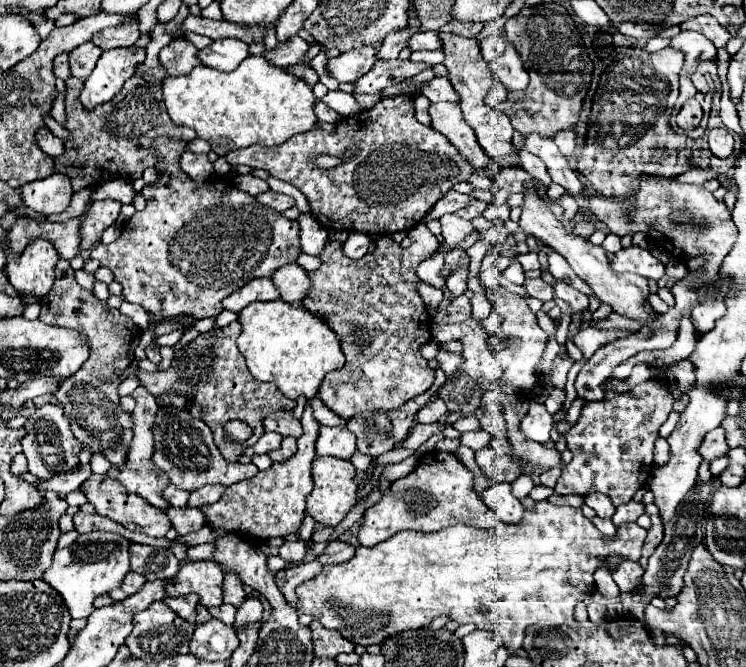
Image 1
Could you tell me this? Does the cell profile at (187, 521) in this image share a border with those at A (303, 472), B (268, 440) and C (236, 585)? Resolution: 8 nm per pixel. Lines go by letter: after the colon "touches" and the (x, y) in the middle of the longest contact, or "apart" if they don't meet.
A: touches (204, 516)
B: apart
C: apart

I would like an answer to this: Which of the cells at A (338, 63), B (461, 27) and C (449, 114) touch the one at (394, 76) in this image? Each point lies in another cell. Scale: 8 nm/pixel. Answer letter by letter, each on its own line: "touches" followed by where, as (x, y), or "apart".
A: touches (366, 72)
B: apart
C: apart

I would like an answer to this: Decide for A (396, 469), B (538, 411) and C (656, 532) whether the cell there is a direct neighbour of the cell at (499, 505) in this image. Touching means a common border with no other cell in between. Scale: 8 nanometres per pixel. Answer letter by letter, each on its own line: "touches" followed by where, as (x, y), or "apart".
A: apart
B: apart
C: apart

